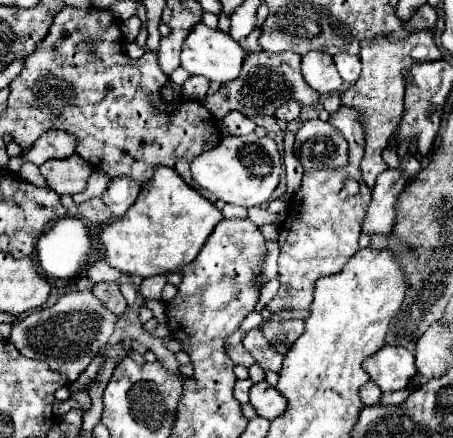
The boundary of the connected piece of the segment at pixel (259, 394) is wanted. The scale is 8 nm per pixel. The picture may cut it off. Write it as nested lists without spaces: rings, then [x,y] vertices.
[[[267,381],[253,385],[249,391],[249,399],[251,399],[251,405],[257,409],[257,413],[265,419],[279,417],[287,407],[285,397]]]

